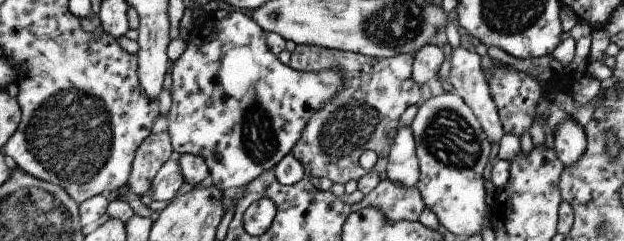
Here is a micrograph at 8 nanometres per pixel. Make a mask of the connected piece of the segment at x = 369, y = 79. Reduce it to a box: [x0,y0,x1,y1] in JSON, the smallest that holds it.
[288,45,423,185]

